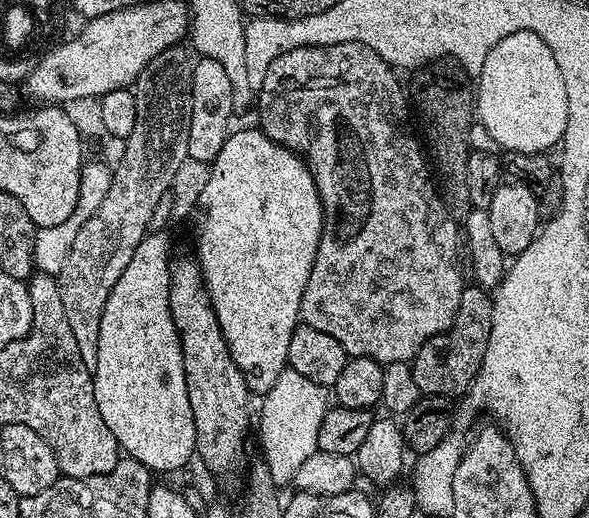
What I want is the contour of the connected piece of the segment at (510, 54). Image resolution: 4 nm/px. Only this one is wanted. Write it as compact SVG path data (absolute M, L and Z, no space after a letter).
M516 31L500 39L500 43L488 51L482 72L476 77L476 117L502 151L546 153L561 142L568 123L568 91L564 91L564 75L560 75L556 55L552 55L548 43L544 43L540 35Z

